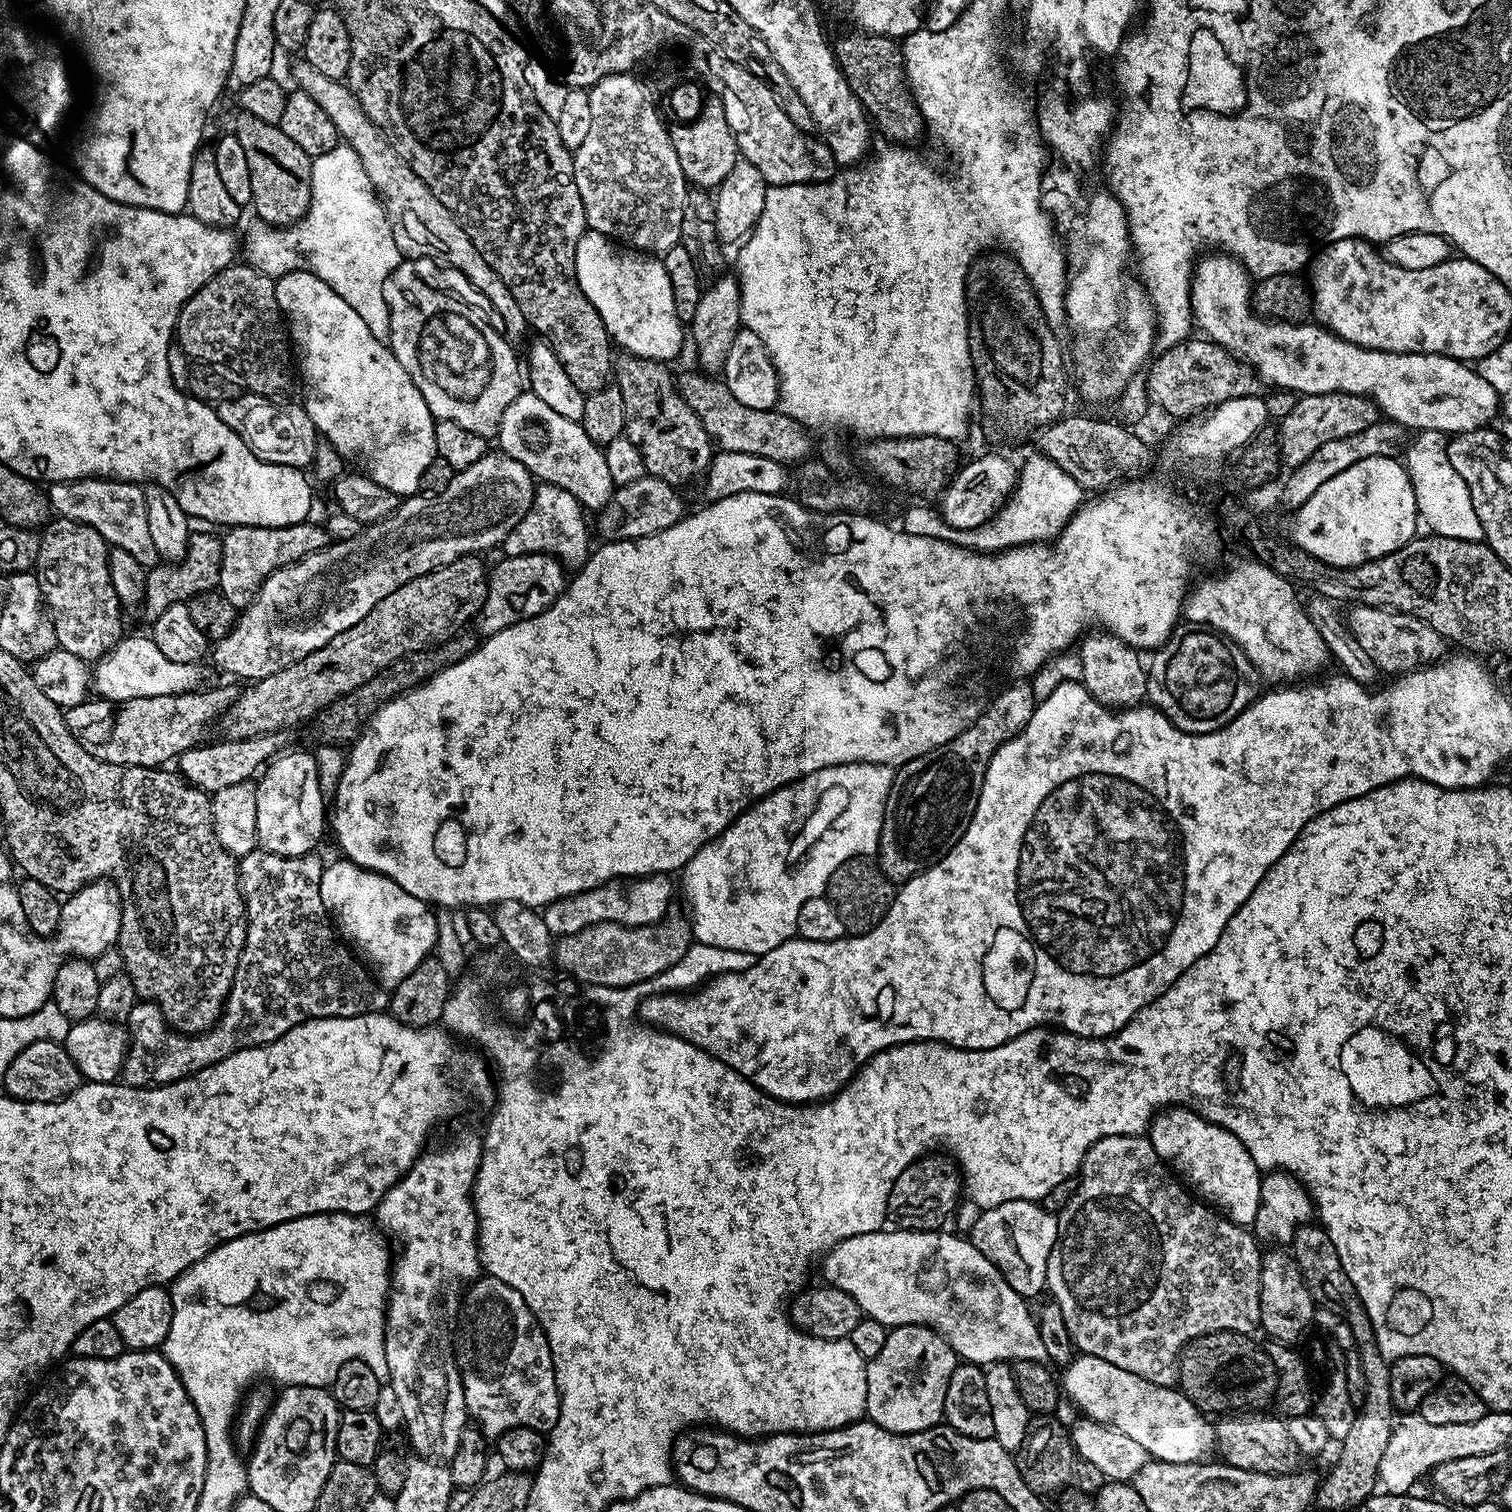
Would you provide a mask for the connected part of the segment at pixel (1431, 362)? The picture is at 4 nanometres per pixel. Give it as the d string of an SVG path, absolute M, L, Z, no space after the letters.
M1204 254L1195 261L1192 270L1192 323L1201 328L1203 335L1226 349L1231 356L1238 356L1255 370L1265 385L1277 384L1288 392L1300 396L1349 392L1366 396L1389 421L1403 429L1416 428L1420 432L1455 434L1485 427L1498 416L1498 401L1494 388L1480 376L1475 367L1463 360L1442 354L1425 352L1383 352L1363 348L1346 342L1327 328L1315 322L1287 324L1281 320L1265 320L1252 310L1250 297L1254 287L1253 277L1244 269L1241 260L1231 254Z

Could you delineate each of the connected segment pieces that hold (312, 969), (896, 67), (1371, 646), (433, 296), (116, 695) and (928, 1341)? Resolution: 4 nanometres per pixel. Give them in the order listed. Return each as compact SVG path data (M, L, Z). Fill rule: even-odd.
M316 854L264 859L268 860L253 859L248 862L253 864L248 864L245 868L243 865L239 869L240 890L244 893L244 907L248 913L248 933L240 955L240 967L236 969L232 989L224 1004L224 1011L220 1013L220 1019L206 1032L185 1035L168 1025L157 1004L137 1002L126 1021L128 1053L124 1055L122 1073L123 1083L129 1084L131 1088L150 1088L192 1076L244 1048L263 1048L282 1038L294 1026L305 1024L307 1020L361 1016L367 1012L382 1012L387 1009L389 989L353 955L349 945L338 935L329 912L324 909L320 883L326 867L325 861L320 861Z
M852 30L849 36L844 36L840 41L835 41L834 51L836 62L840 69L844 71L848 84L854 90L854 94L860 99L865 112L868 113L871 123L880 127L880 132L884 136L889 136L889 141L900 146L908 146L921 135L925 135L926 129L924 119L918 110L916 100L912 97L912 92L908 89L908 79L904 73L904 54L901 45L891 36L874 36L867 32Z
M1356 604L1346 615L1346 627L1353 638L1370 654L1381 673L1403 674L1411 672L1421 662L1435 662L1445 655L1446 641L1429 624L1416 616L1398 612L1389 607L1377 608L1375 604Z
M402 262L390 275L384 283L384 301L388 303L388 316L390 317L390 334L387 343L390 345L392 353L402 362L406 374L418 386L422 398L426 398L426 406L430 406L433 417L436 420L445 420L446 422L458 422L462 430L474 430L474 434L487 436L489 438L497 435L497 428L503 411L514 398L519 396L522 391L522 364L516 361L516 352L507 344L509 341L505 333L501 331L495 323L491 324L488 320L483 320L470 305L464 300L459 300L456 296L447 296L444 292L439 292L436 288L431 288L422 277L416 273L416 268L412 262ZM434 316L436 324L448 326L450 332L456 336L462 336L466 342L490 342L496 341L494 354L498 354L498 372L496 380L490 390L484 392L482 402L460 402L460 400L450 400L448 398L448 388L442 390L440 380L434 378L430 370L424 372L424 358L420 356L420 336L428 332L428 318Z
M147 635L128 636L115 644L107 656L94 664L94 692L106 700L129 700L130 698L154 698L155 696L177 696L183 692L194 692L201 687L204 676L199 663L183 664L170 662L162 650Z
M907 1324L889 1331L886 1346L874 1359L867 1361L866 1416L872 1423L891 1432L924 1432L935 1428L944 1420L946 1386L950 1386L950 1374L954 1374L958 1357L956 1351L932 1328L921 1324Z

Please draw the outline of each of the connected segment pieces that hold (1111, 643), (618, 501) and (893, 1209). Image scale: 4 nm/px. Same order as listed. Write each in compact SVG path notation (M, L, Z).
M1109 632L1085 635L1078 646L1083 676L1081 683L1095 700L1113 710L1137 707L1147 695L1147 667L1141 662L1139 651L1129 647Z
M650 475L641 477L636 482L630 482L617 487L604 508L598 512L594 528L600 531L600 540L637 540L655 532L666 530L684 519L686 509L684 500L679 496L677 489L671 484L662 482Z
M940 1154L921 1156L916 1163L906 1166L894 1182L888 1199L888 1216L897 1229L909 1232L931 1232L939 1229L962 1200L962 1173L951 1159Z

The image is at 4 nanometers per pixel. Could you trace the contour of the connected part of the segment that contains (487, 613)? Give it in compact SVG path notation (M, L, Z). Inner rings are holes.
M545 552L504 556L501 561L496 569L492 568L487 573L485 604L474 617L475 631L484 638L498 634L498 630L506 630L506 626L514 626L526 618L542 614L542 610L549 608L566 587L565 565Z

